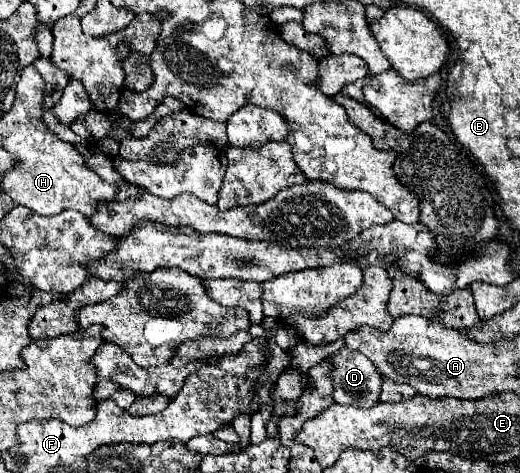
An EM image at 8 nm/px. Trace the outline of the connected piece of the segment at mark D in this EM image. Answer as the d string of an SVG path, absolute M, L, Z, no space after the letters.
M340 348L328 358L332 364L332 386L336 404L352 404L358 408L372 408L380 402L382 374L376 366L360 352Z

